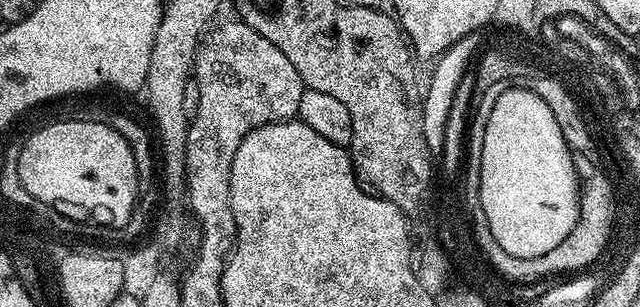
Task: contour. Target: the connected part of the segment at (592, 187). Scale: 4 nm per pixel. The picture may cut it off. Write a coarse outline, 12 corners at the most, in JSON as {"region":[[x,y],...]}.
{"region":[[573,154],[580,186],[580,233],[570,233],[536,265],[516,265],[538,281],[570,267],[591,268],[612,219],[613,182]]}

